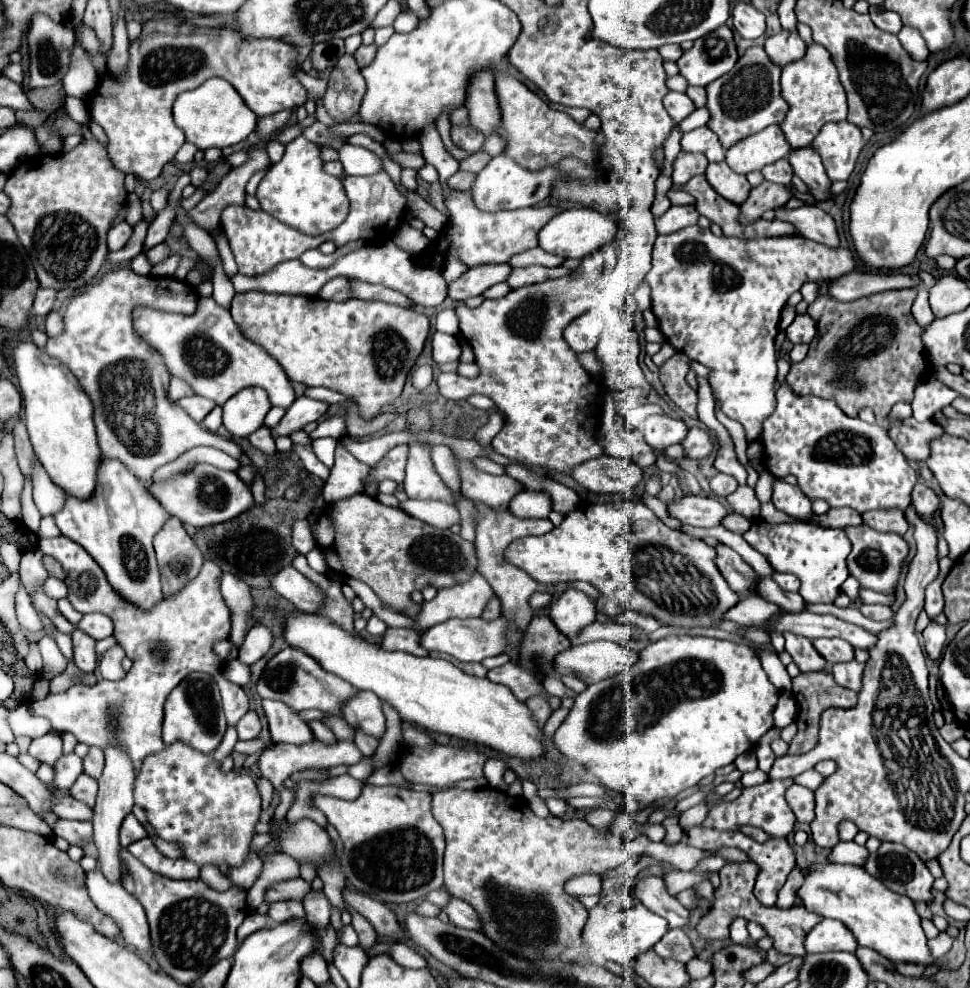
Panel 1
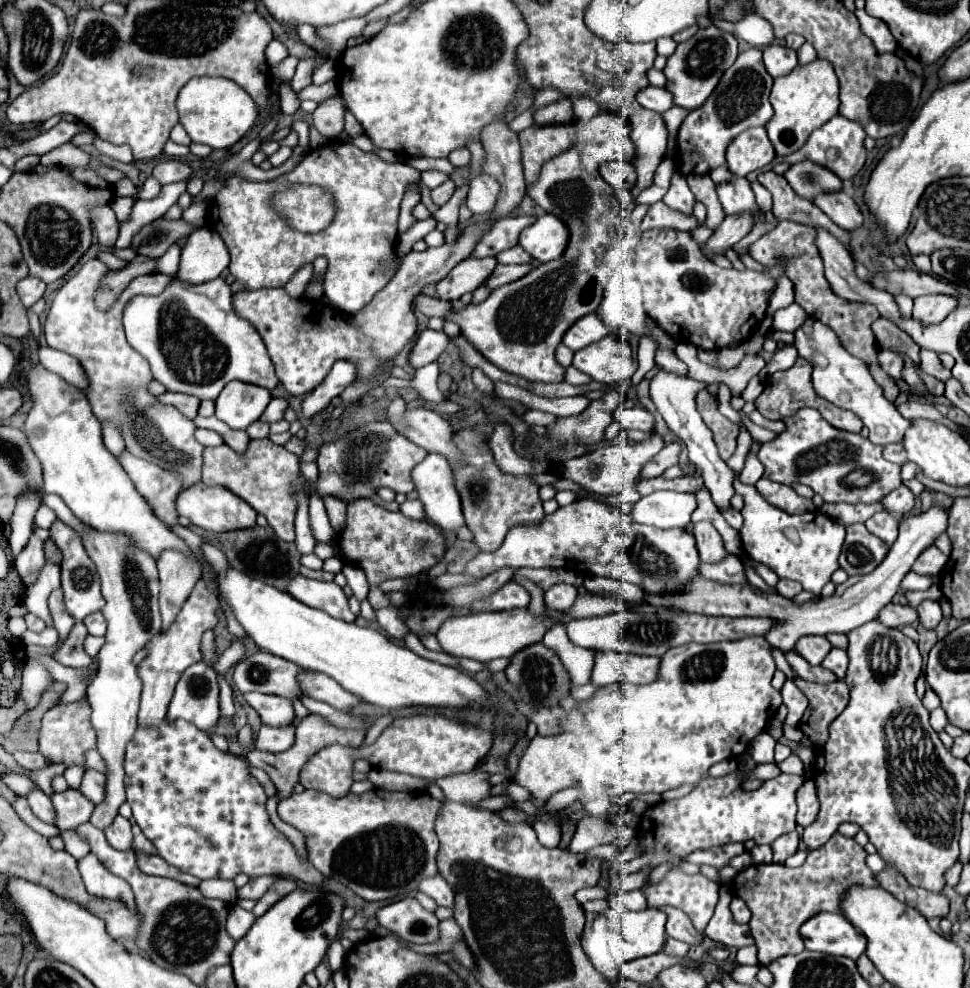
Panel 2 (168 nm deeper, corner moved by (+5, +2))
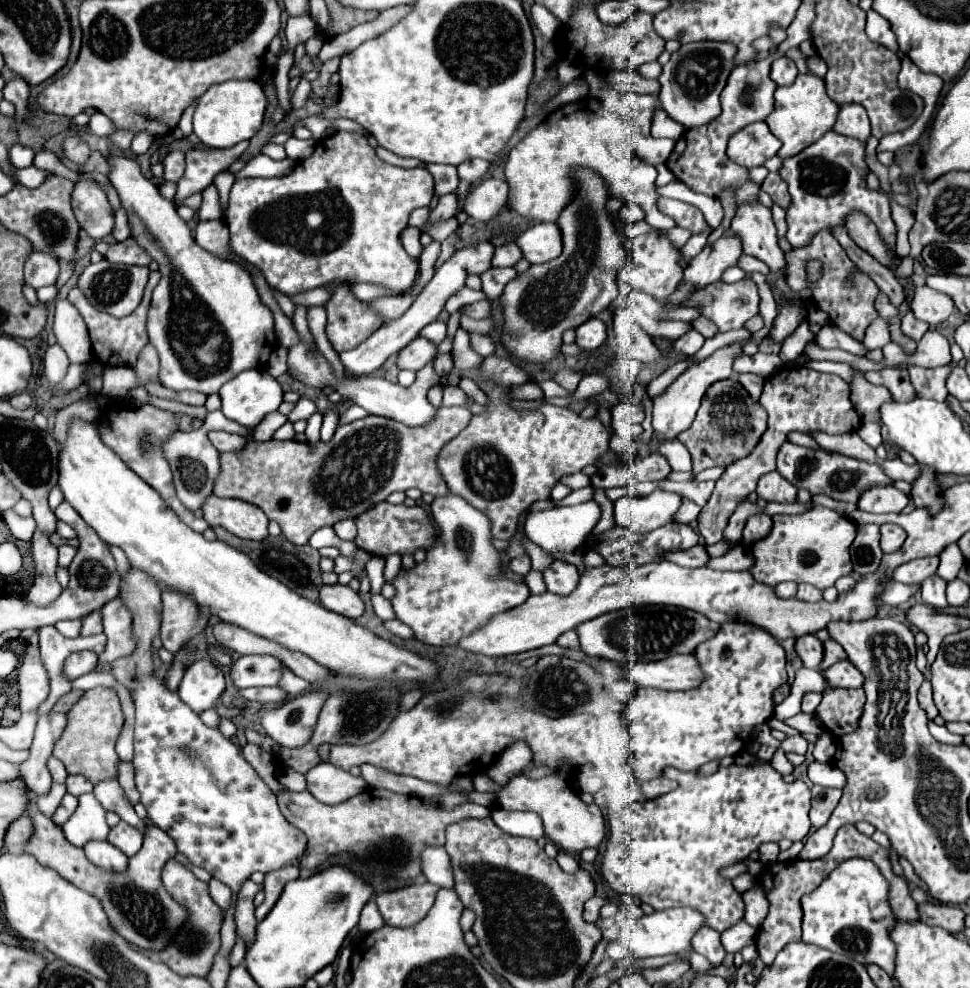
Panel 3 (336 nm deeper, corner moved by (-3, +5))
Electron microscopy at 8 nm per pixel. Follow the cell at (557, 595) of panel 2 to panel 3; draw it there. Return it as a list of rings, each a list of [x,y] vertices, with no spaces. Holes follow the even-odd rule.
[[[554,560],[554,564],[544,572],[548,592],[560,596],[568,596],[578,586],[578,580],[580,580],[578,568],[564,560]]]

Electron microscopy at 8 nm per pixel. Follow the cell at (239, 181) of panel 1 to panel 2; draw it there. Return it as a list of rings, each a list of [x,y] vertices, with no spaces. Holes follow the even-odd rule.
[[[156,219],[156,221],[144,225],[144,229],[140,229],[140,233],[136,233],[136,237],[132,237],[130,247],[136,249],[138,255],[158,259],[166,253],[166,249],[172,243],[180,241],[182,237],[188,237],[192,231],[194,231],[194,227],[186,225],[182,219],[178,219],[178,221]]]

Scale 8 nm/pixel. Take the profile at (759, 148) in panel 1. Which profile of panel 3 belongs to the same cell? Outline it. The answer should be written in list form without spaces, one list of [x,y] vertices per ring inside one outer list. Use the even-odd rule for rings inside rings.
[[[756,122],[730,138],[728,158],[744,168],[762,166],[768,158],[776,156],[780,146],[782,142],[768,130],[766,122]]]

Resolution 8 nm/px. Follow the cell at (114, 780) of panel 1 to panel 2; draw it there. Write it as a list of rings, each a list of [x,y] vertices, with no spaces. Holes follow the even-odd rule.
[[[92,529],[90,533],[82,535],[82,541],[88,555],[96,563],[96,569],[100,571],[102,595],[106,599],[102,613],[108,621],[106,643],[98,653],[100,669],[86,691],[86,697],[92,707],[92,725],[98,733],[98,753],[104,757],[108,765],[106,801],[102,805],[96,805],[90,817],[90,823],[98,829],[106,829],[118,815],[118,807],[126,801],[124,783],[122,783],[124,753],[126,753],[128,741],[132,739],[138,727],[136,717],[138,717],[142,681],[138,677],[138,665],[132,663],[132,657],[156,633],[162,631],[162,621],[158,611],[158,569],[156,569],[156,561],[148,553],[140,551],[124,535],[100,533]]]

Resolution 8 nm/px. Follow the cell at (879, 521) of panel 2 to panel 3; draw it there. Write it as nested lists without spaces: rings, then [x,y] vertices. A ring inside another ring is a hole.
[[[882,524],[880,526],[880,532],[882,532],[882,540],[880,540],[880,546],[884,552],[896,552],[900,550],[900,546],[904,544],[904,530],[896,524]]]

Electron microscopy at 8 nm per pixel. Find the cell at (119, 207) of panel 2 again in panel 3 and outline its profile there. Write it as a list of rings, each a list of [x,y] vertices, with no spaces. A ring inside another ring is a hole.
[[[120,206],[120,208],[116,210],[116,226],[114,226],[112,238],[114,238],[116,242],[122,242],[122,240],[126,240],[126,238],[130,238],[130,236],[132,236],[132,228],[130,228],[130,222],[128,222],[128,214],[126,214],[126,210]]]

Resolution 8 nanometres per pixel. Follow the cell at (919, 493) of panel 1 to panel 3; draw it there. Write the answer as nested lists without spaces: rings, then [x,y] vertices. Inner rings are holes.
[[[884,486],[876,490],[866,490],[860,496],[858,508],[864,512],[876,512],[876,514],[890,514],[890,512],[902,512],[908,506],[908,496],[900,492],[894,486]]]

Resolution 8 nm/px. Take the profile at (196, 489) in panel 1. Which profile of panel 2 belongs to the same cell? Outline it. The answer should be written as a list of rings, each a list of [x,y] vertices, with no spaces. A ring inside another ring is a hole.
[[[204,483],[192,485],[178,495],[176,507],[178,507],[178,513],[182,517],[188,517],[192,525],[198,525],[198,527],[214,531],[214,533],[252,529],[256,525],[257,512],[248,503],[244,503],[240,497],[236,497],[234,493],[230,493],[224,487],[208,487]]]

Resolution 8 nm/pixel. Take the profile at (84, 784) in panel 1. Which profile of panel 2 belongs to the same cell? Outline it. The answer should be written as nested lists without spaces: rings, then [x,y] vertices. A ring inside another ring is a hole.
[[[68,789],[64,793],[54,793],[52,803],[56,809],[54,825],[60,831],[86,823],[94,811],[94,805],[88,799],[84,799],[84,795],[76,789]]]

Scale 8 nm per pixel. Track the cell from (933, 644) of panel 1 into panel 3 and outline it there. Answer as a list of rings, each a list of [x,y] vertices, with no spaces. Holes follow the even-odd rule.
[[[932,576],[928,580],[922,582],[922,600],[928,604],[928,606],[934,606],[936,610],[942,610],[948,606],[948,600],[946,600],[946,582],[938,576]]]

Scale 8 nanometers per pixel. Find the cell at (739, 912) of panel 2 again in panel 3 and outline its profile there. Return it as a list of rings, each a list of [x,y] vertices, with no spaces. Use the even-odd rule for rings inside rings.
[[[756,884],[752,890],[744,892],[742,898],[744,898],[744,920],[758,928],[768,912],[768,900],[764,896],[762,886]]]

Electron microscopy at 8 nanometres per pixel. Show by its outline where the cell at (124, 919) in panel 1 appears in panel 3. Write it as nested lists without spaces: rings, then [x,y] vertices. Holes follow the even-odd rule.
[[[88,842],[88,846],[84,846],[84,852],[86,858],[104,872],[126,872],[128,868],[128,856],[108,842]]]

